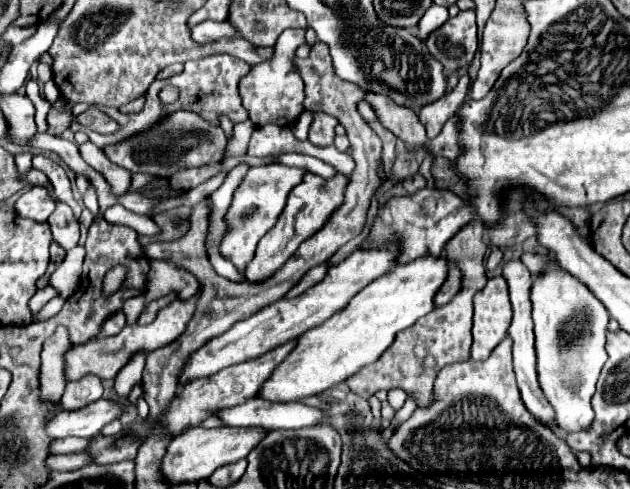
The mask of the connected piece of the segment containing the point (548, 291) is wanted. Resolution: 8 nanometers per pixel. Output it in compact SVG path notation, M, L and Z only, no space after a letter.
M558 262L548 264L542 278L536 278L532 284L532 320L534 320L534 334L536 334L536 356L538 356L538 382L542 392L546 394L548 402L556 410L556 422L564 432L578 432L592 424L594 410L590 398L596 390L596 380L600 370L606 362L606 326L608 326L608 312L602 302L576 278L568 272L560 270Z

